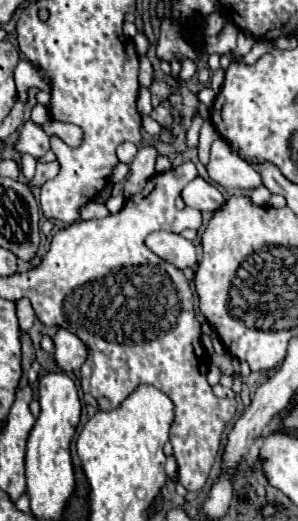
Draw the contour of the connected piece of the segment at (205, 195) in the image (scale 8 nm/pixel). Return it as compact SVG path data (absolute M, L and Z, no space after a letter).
M196 177L192 183L188 183L182 189L182 197L188 207L194 207L198 211L208 211L208 213L222 209L226 203L224 195L212 183L204 181L202 177Z

